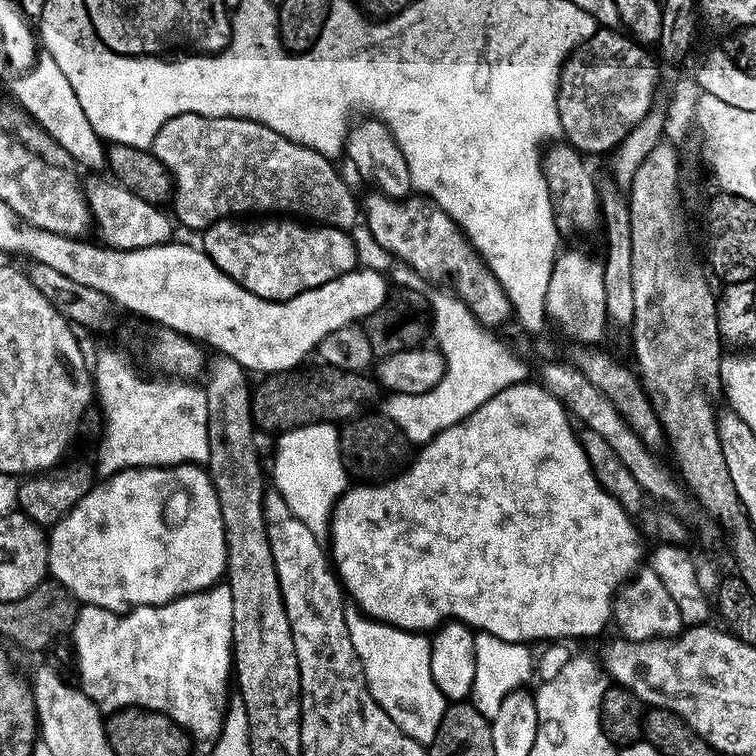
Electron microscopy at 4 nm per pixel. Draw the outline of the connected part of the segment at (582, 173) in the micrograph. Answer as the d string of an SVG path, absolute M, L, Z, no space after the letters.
M567 142L553 143L542 156L555 228L566 240L590 235L599 227L602 216L600 192L599 189L596 190L596 184L592 181L592 172L584 160L587 159Z

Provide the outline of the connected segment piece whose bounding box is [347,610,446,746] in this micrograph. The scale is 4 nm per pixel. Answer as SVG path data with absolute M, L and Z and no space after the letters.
M359 610L349 611L347 617L350 640L354 642L356 657L362 662L370 694L407 736L419 744L431 746L436 740L446 707L442 690L434 686L434 674L430 674L431 639L419 632L407 632L380 620L369 620Z

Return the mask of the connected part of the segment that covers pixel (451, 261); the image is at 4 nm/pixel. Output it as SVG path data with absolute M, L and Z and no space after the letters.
M377 190L370 192L369 196L365 200L363 197L362 200L363 223L367 224L378 244L384 247L393 258L399 262L401 260L406 267L413 268L424 280L456 280L455 295L463 300L465 306L476 315L477 320L484 326L500 324L507 316L513 315L508 295L505 294L502 285L488 269L484 257L472 247L464 231L434 201L419 194L411 194L400 200L392 200Z

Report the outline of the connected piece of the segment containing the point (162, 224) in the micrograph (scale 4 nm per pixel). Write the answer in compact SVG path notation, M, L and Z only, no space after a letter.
M105 178L105 180L88 180L85 182L83 181L82 184L82 193L85 198L85 200L88 203L88 214L91 220L91 223L94 225L94 232L96 228L96 232L100 237L98 237L99 243L104 246L111 245L113 243L112 240L112 232L120 232L120 240L118 240L118 246L122 250L130 250L131 248L145 248L146 246L154 246L155 244L167 244L169 241L173 239L172 236L172 224L173 221L170 219L168 221L168 216L166 213L164 213L164 210L161 210L157 205L154 204L147 204L146 201L144 201L142 198L138 198L133 192L130 190L126 190L122 185L113 182L111 179Z

